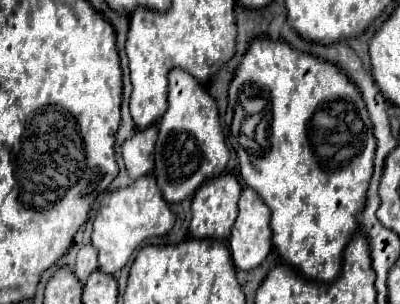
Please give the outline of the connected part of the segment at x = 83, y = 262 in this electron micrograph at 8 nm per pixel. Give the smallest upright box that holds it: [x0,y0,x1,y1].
[74,246,98,284]

